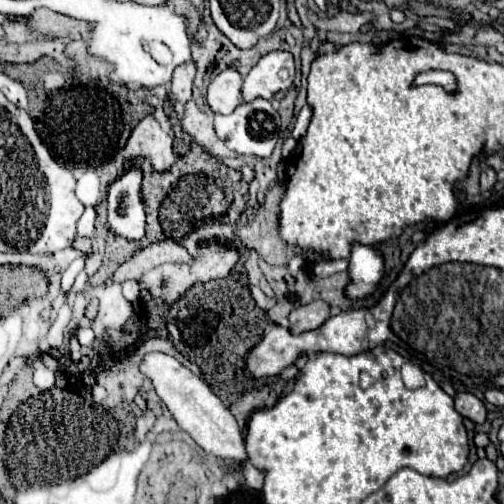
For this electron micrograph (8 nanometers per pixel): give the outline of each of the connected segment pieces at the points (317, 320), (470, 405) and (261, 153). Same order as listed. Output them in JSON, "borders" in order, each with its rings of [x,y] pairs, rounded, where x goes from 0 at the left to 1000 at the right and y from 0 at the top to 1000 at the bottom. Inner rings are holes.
{"borders":[[[[639,593],[619,597],[603,609],[591,609],[575,621],[575,657],[579,661],[603,661],[631,653],[647,633],[655,629],[655,605]]],[[[909,780],[901,788],[901,804],[905,804],[905,815],[917,827],[933,831],[937,839],[960,839],[964,835],[964,808],[960,808],[960,800],[948,788],[940,788],[937,780]]],[[[504,196],[496,204],[480,204],[456,228],[429,228],[425,252],[429,252],[433,272],[440,272],[460,300],[480,304],[480,308],[508,308],[520,315],[532,315],[548,284],[560,276],[556,224],[528,196]]]]}

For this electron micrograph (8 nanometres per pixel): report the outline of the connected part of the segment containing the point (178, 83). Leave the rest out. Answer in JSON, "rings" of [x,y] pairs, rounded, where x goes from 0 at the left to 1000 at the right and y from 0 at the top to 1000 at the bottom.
{"rings":[[[373,121],[365,129],[353,129],[345,137],[345,153],[341,153],[341,185],[349,188],[349,196],[357,204],[369,204],[381,192],[381,165],[389,153],[389,129],[385,121]]]}

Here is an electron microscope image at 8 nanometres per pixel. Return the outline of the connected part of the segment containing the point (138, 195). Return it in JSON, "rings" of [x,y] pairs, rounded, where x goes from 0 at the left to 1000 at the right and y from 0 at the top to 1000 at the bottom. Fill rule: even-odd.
{"rings":[[[262,327],[214,371],[218,458],[254,478],[286,470],[290,423],[282,399],[282,335]]]}

